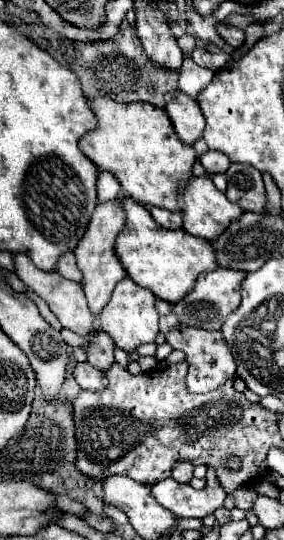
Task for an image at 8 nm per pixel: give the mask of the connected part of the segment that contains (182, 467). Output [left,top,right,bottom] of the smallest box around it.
[172,461,194,483]

